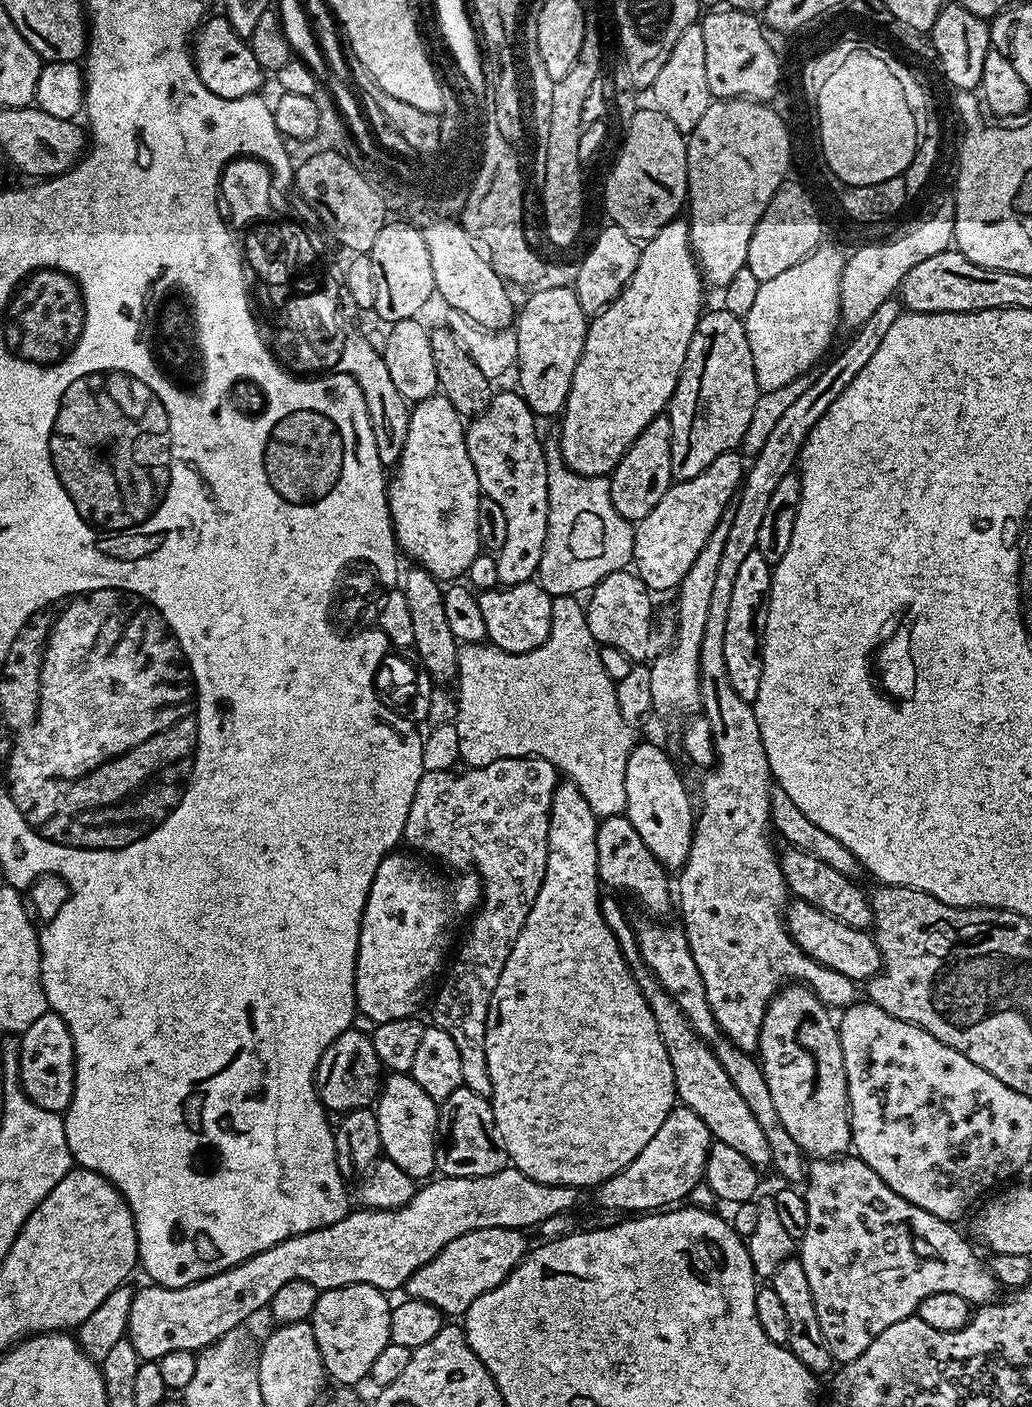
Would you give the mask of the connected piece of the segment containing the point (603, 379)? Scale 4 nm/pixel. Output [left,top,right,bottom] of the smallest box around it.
[558,219,706,476]

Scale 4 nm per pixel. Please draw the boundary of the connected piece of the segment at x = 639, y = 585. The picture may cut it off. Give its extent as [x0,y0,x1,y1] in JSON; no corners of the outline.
[584,570,653,662]

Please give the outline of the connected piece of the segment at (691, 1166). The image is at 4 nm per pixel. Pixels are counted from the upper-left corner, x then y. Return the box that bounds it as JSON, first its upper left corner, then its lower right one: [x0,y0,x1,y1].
[595,1107,714,1214]

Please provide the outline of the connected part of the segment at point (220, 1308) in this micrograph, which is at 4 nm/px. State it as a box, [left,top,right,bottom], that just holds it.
[127,1166,581,1362]

